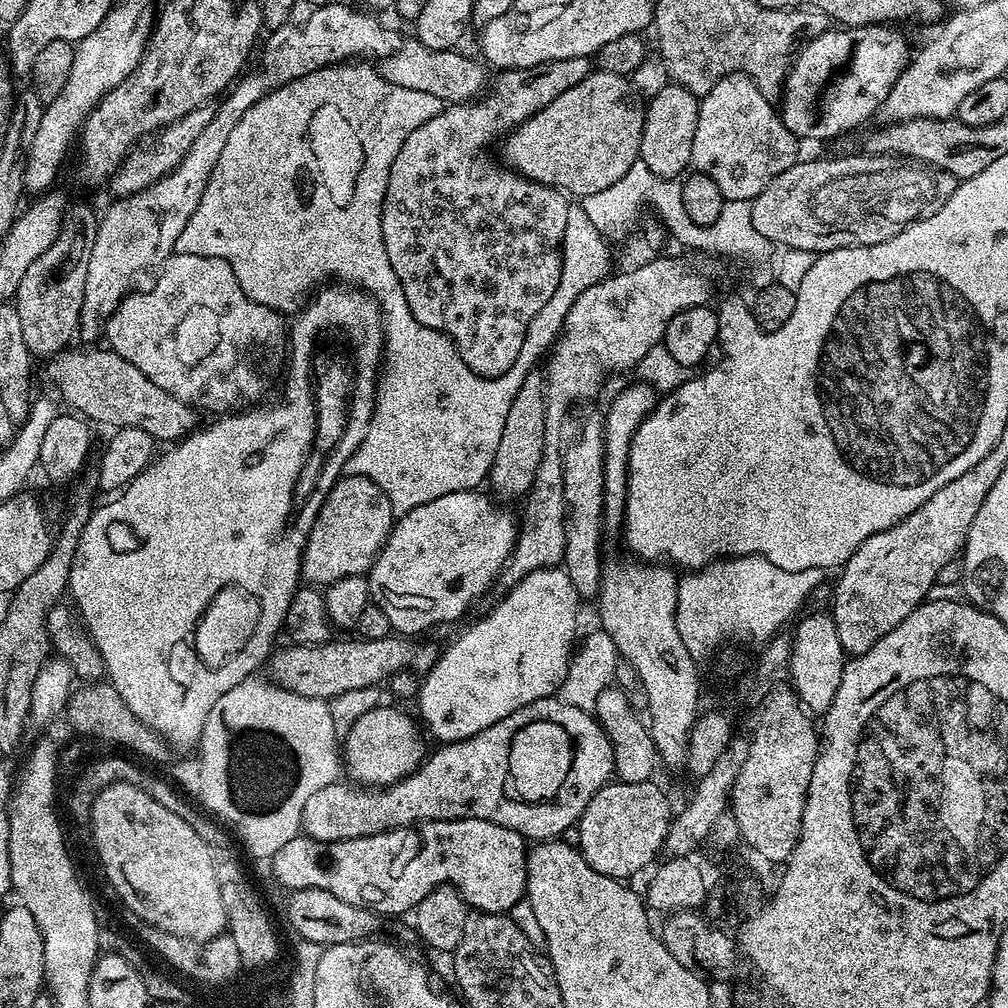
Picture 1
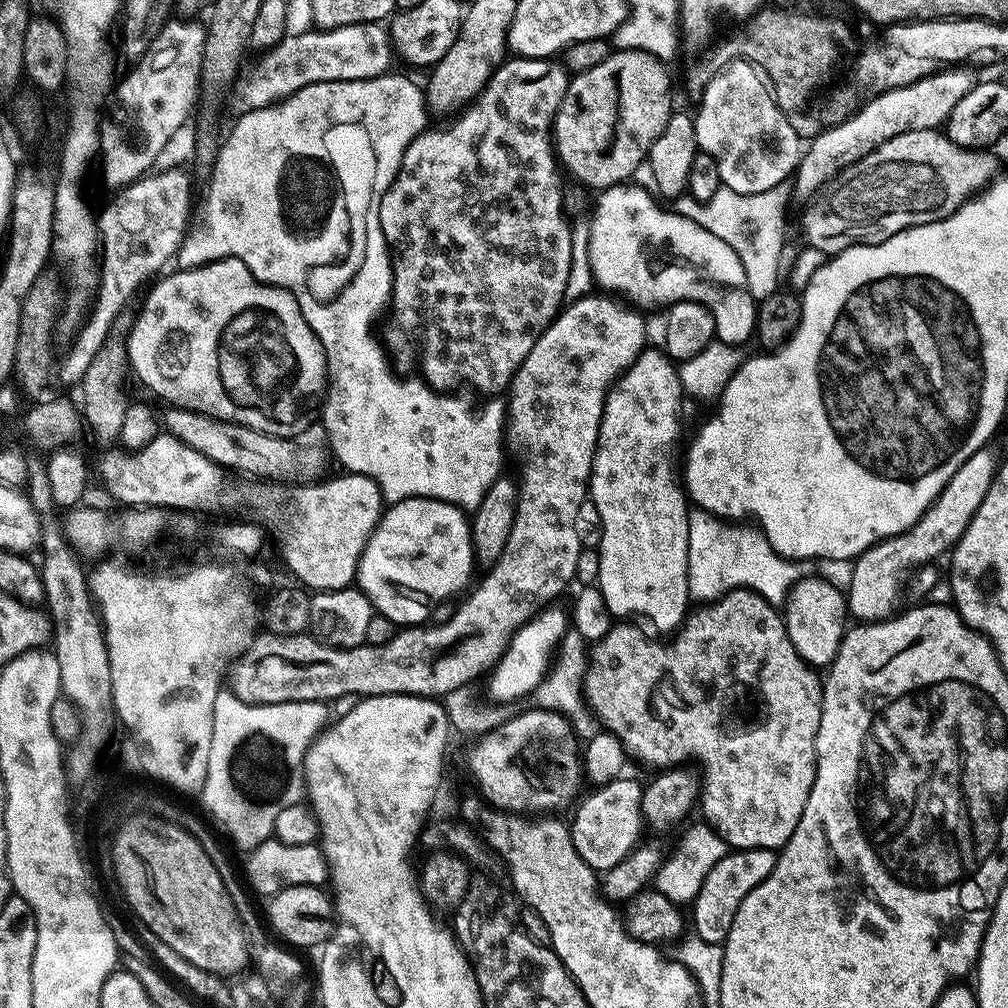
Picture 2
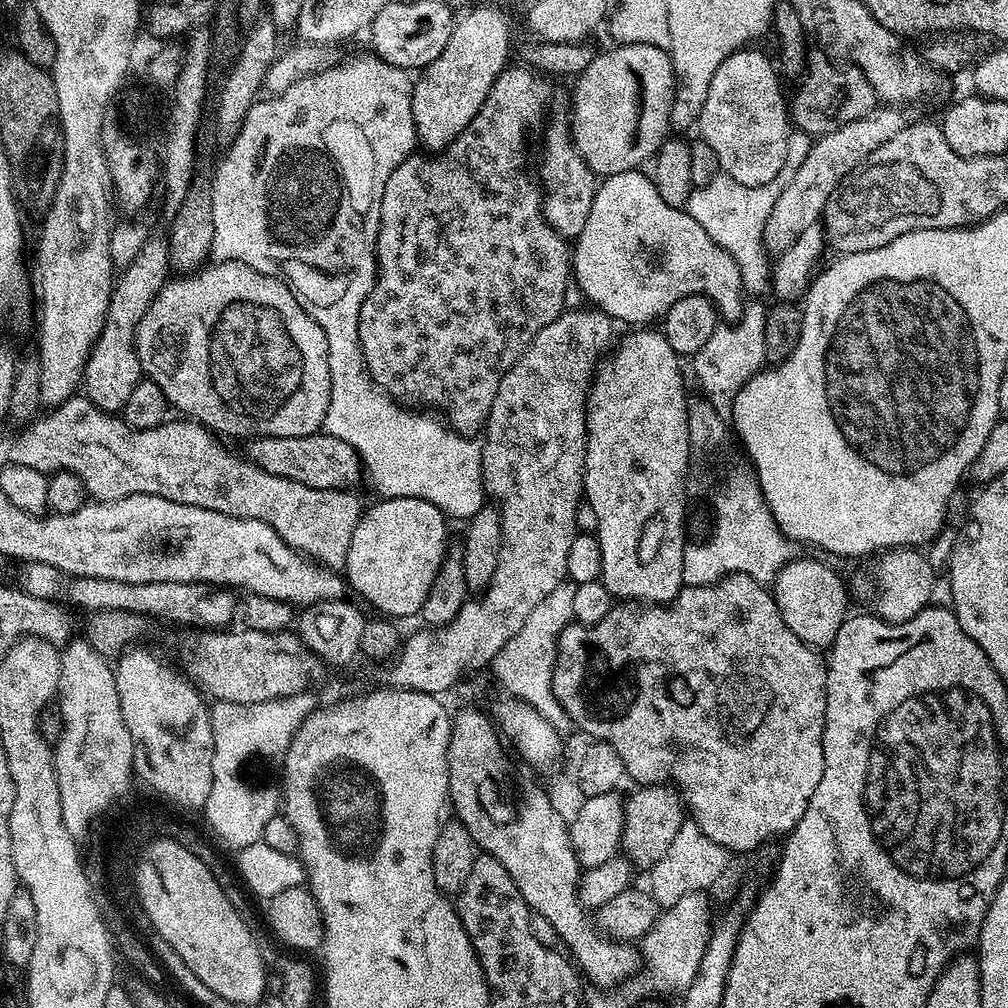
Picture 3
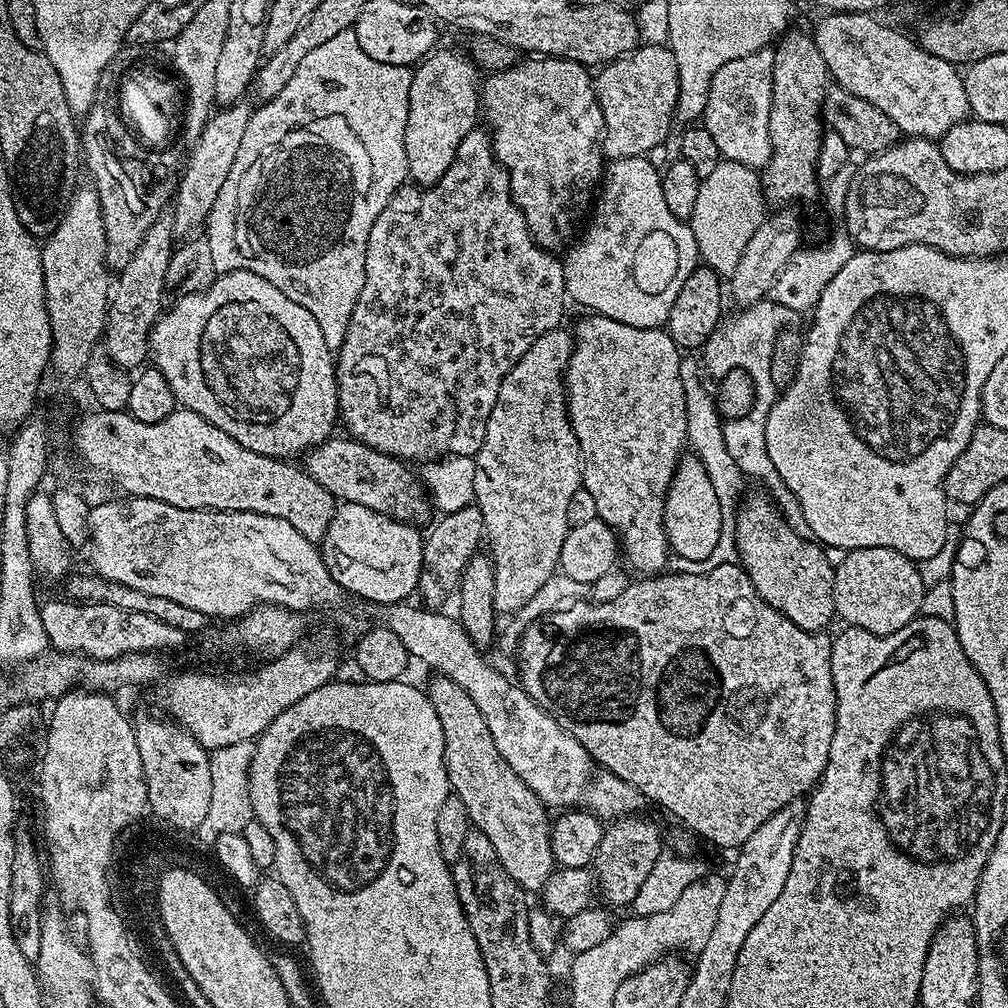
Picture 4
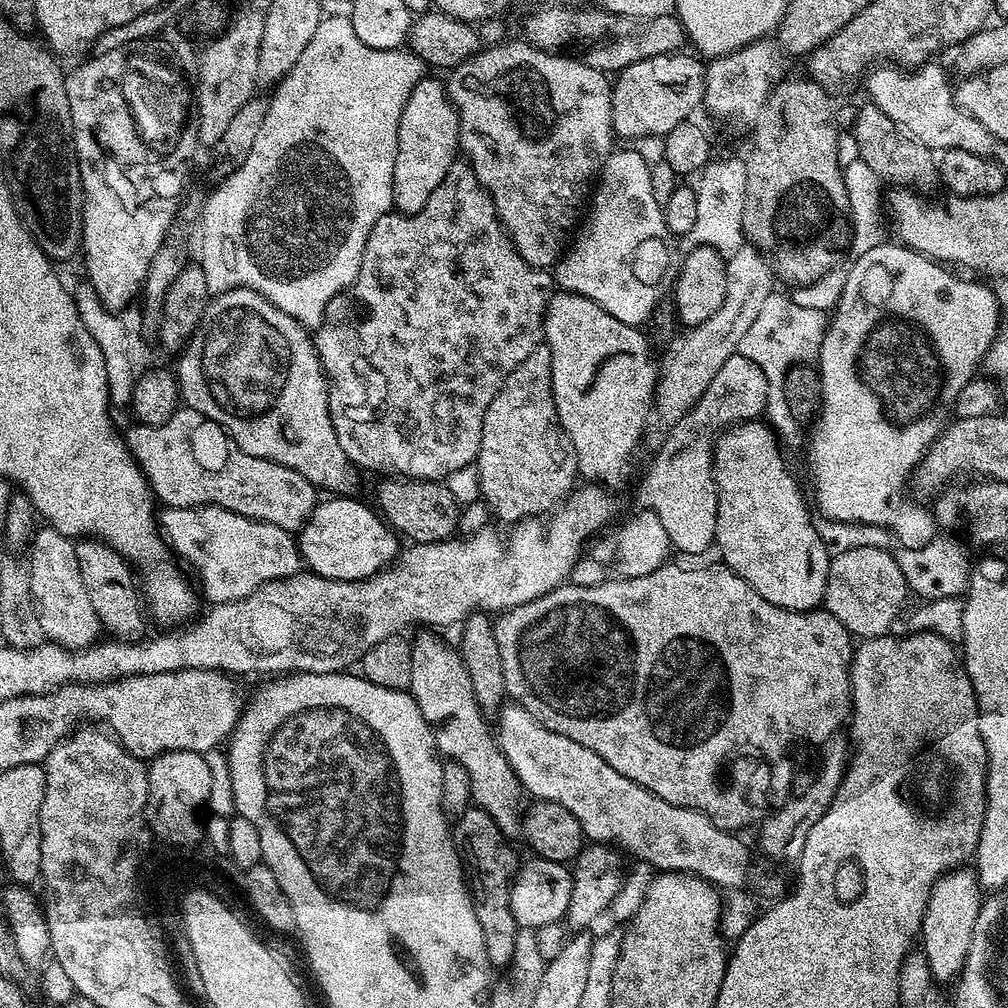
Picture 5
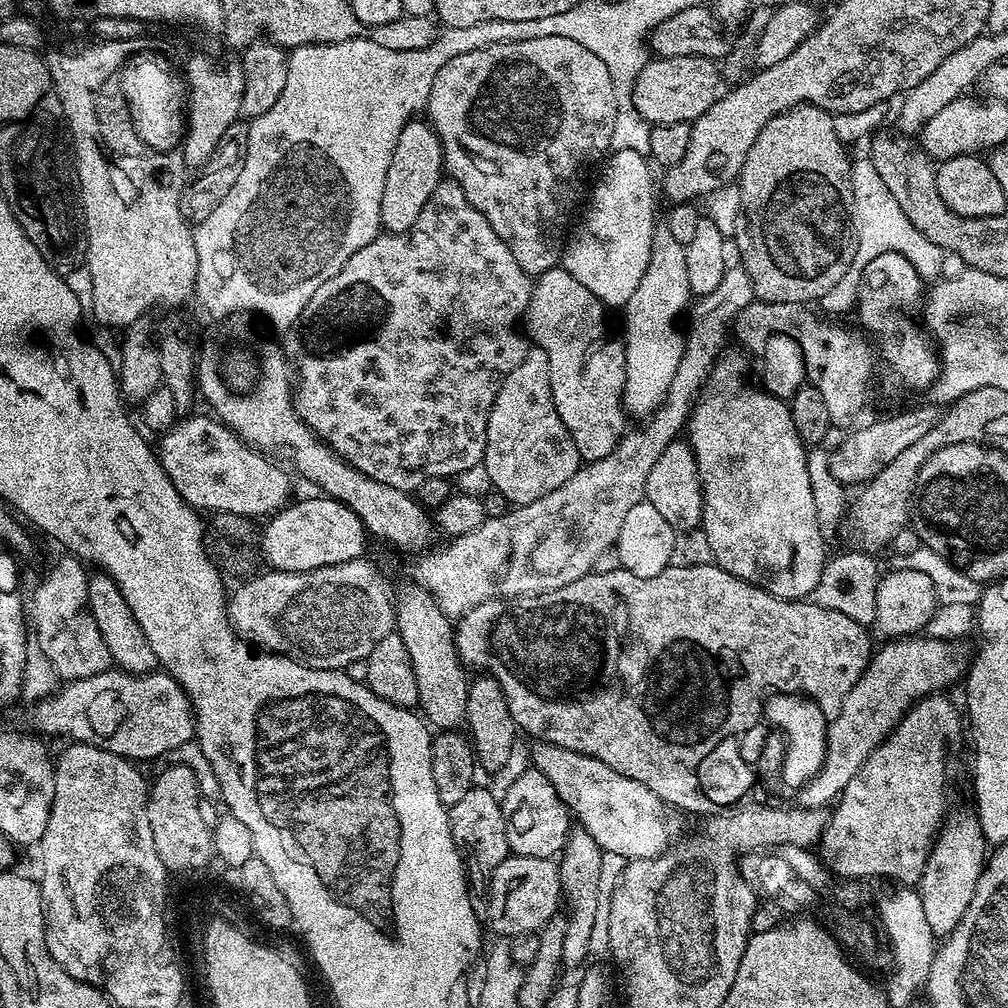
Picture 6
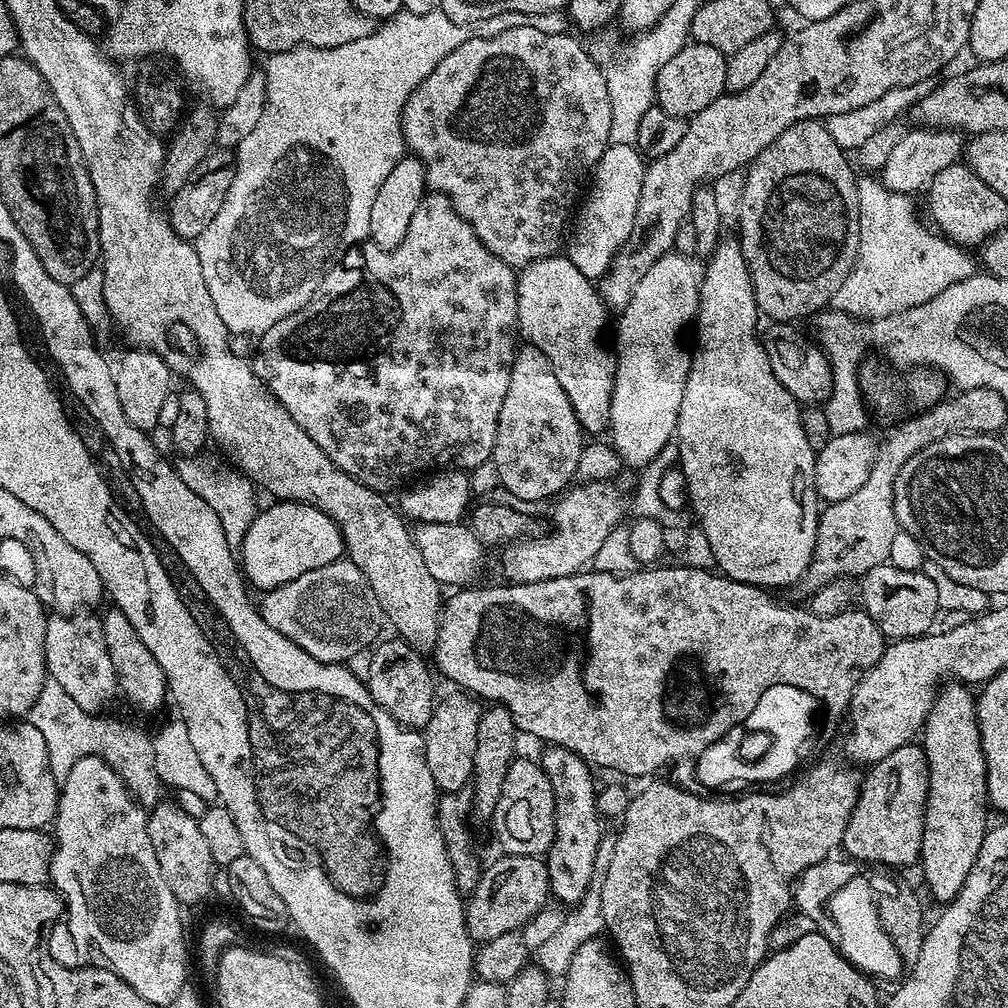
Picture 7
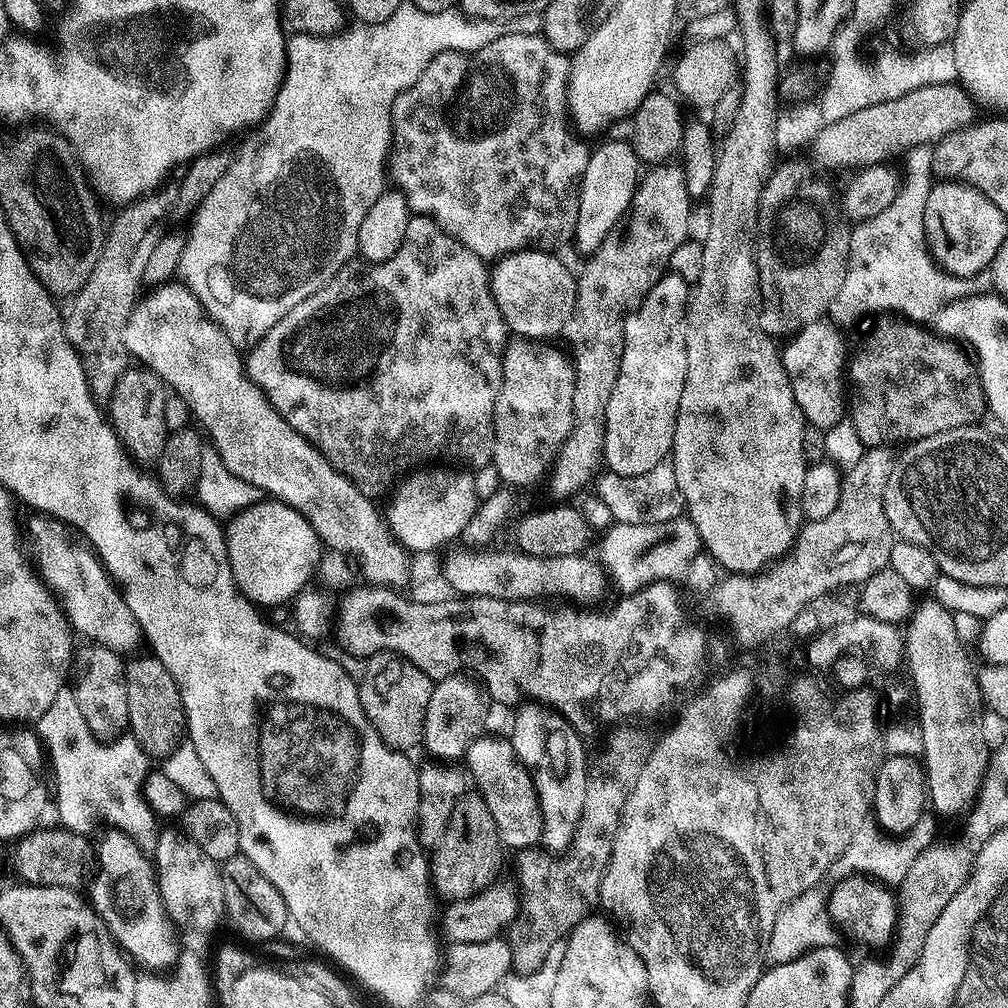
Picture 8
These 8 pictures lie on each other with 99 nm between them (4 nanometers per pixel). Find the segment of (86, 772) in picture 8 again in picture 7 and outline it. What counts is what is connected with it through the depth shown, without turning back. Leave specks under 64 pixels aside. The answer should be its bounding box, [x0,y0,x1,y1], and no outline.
[26,682,162,810]

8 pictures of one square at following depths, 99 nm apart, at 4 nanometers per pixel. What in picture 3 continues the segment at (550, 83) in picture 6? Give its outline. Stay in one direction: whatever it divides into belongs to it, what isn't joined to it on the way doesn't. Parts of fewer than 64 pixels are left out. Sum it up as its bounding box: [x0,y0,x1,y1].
[539,120,598,242]

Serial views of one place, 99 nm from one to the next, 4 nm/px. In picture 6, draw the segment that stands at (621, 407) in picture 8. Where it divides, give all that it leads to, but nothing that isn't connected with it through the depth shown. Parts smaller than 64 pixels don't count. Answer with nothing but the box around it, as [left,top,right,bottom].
[622,220,692,418]

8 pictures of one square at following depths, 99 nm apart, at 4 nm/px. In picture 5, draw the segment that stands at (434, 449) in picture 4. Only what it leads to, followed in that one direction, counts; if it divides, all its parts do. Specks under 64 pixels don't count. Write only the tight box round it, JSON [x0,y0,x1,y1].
[314,162,553,481]

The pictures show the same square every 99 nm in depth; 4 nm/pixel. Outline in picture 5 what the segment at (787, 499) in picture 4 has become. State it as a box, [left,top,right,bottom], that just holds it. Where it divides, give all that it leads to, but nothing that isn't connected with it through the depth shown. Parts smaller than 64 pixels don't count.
[739,294,829,440]

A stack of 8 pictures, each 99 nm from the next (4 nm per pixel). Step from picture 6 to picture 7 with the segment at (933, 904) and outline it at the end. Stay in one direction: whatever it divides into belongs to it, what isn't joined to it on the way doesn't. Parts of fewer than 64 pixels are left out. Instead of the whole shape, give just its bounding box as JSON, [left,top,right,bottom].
[918,682,990,902]

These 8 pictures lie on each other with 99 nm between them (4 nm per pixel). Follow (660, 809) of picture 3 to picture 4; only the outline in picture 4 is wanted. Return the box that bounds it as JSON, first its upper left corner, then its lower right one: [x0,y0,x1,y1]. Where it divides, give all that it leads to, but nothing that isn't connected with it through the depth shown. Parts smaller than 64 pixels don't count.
[592,814,663,907]

